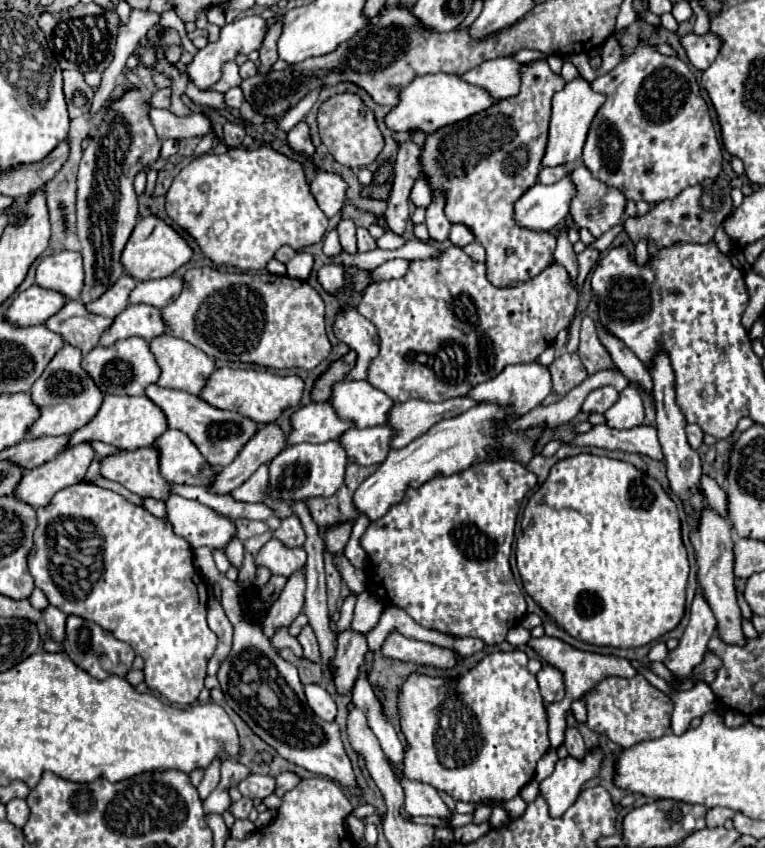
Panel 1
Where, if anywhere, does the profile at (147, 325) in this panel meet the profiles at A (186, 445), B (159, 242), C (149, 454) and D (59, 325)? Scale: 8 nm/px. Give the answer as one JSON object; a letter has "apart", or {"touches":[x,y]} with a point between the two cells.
{"A":"apart","B":"apart","C":"apart","D":{"touches":[105,331]}}

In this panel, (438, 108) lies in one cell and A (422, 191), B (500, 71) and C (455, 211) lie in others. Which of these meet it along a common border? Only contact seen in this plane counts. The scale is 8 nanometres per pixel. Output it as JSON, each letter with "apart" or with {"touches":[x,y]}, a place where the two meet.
{"A":"apart","B":{"touches":[479,87]},"C":{"touches":[462,119]}}

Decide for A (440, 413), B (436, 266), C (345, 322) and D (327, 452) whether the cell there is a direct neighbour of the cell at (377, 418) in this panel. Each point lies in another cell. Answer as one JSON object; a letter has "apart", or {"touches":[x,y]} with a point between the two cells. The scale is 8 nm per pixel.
{"A":{"touches":[389,412]},"B":{"touches":[381,389]},"C":{"touches":[356,379]},"D":"apart"}

